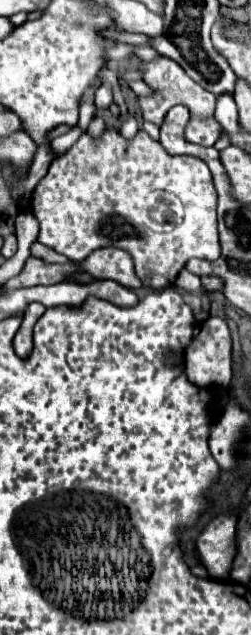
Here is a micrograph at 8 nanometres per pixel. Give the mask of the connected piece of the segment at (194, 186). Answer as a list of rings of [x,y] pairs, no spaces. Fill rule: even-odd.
[[[106,128],[100,140],[92,140],[88,134],[82,134],[80,140],[66,152],[66,156],[58,156],[52,160],[48,174],[34,188],[32,212],[40,222],[38,242],[54,248],[58,254],[64,254],[76,262],[82,262],[98,248],[116,246],[132,256],[134,270],[142,280],[142,286],[152,290],[172,286],[178,272],[186,266],[190,258],[216,260],[222,250],[216,226],[216,192],[206,162],[194,156],[170,156],[162,148],[160,140],[154,140],[144,130],[140,130],[130,142],[126,142],[114,128]],[[154,190],[176,194],[182,202],[182,222],[174,224],[174,228],[168,232],[156,232],[150,226],[144,226],[144,202]]]

